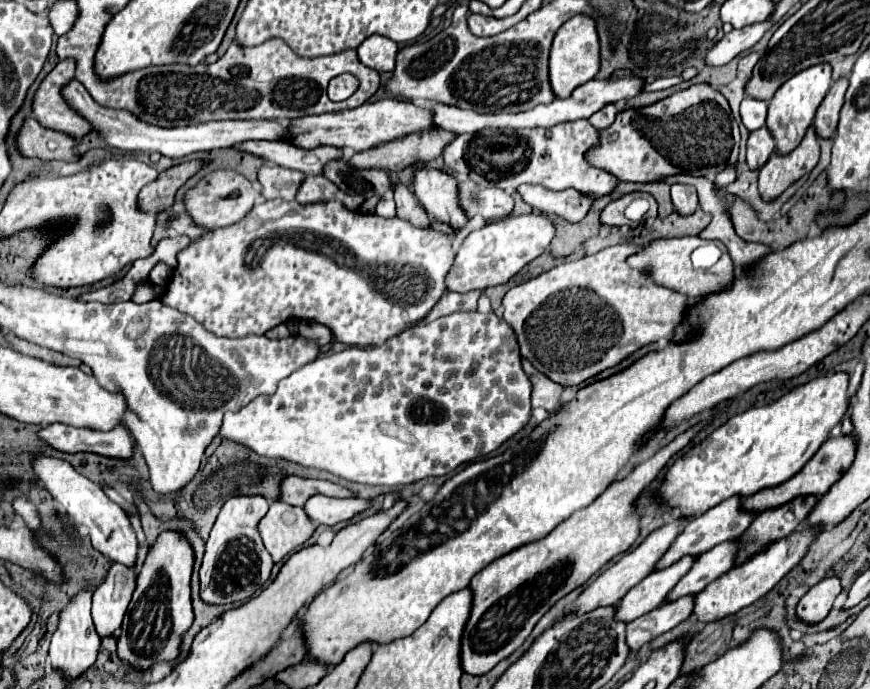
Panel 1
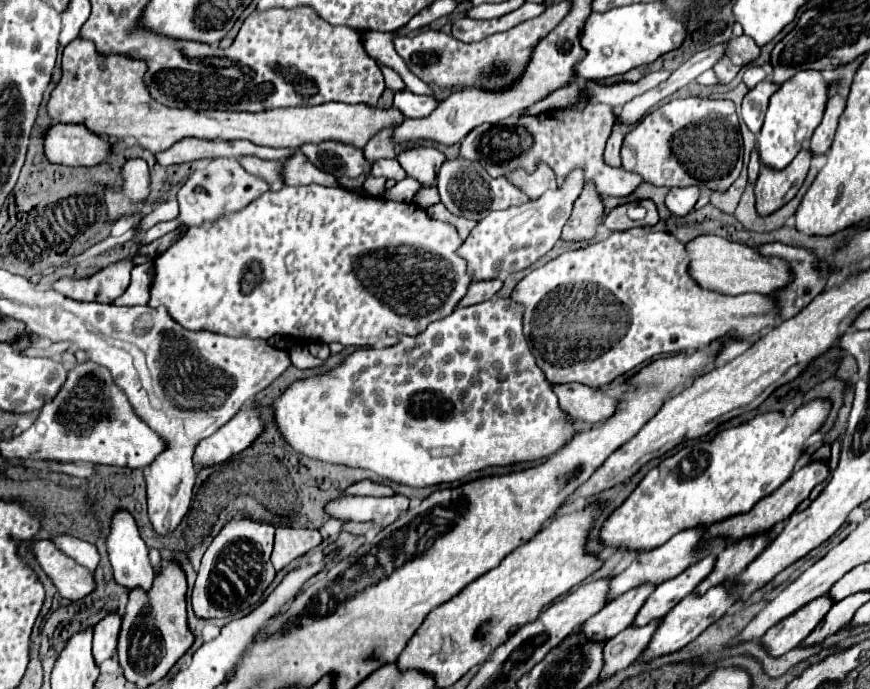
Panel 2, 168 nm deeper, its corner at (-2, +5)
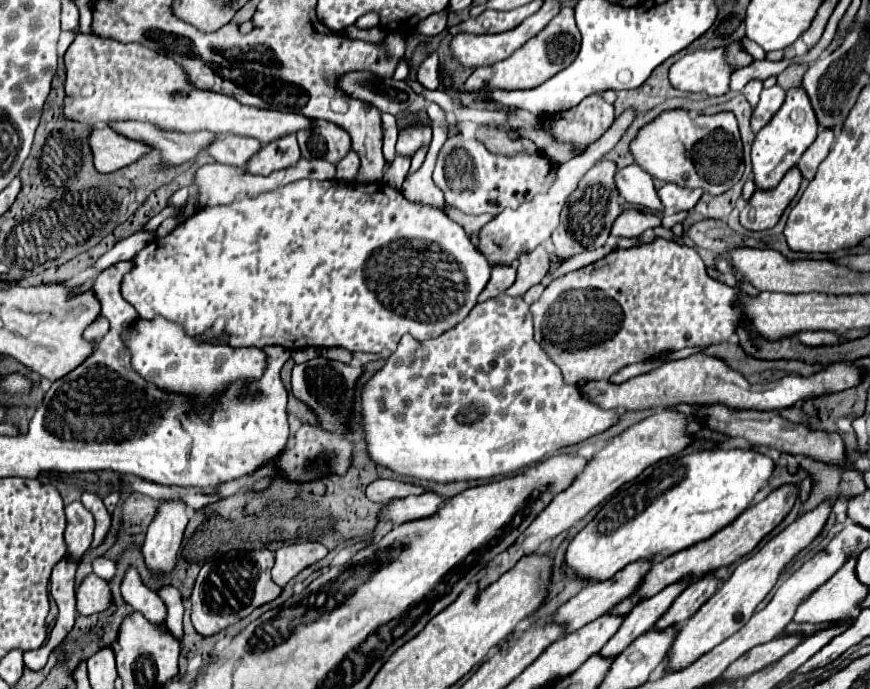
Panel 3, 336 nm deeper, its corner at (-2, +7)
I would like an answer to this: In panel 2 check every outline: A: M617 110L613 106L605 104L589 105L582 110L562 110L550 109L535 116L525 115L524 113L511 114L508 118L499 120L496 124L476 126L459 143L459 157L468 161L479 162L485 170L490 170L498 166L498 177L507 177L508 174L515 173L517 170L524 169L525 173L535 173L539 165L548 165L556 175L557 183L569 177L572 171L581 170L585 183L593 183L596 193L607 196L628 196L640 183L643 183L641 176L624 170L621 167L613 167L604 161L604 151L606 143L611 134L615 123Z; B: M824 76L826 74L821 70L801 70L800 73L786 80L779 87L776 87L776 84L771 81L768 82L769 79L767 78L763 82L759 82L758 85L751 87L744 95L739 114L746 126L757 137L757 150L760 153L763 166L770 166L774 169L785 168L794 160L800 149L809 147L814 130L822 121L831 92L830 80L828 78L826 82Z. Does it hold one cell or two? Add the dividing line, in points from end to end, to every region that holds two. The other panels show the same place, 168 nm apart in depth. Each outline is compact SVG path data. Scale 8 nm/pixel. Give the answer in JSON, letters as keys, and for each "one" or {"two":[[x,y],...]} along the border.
{"A":"one","B":{"two":[[778,87],[769,98],[758,137]]}}

